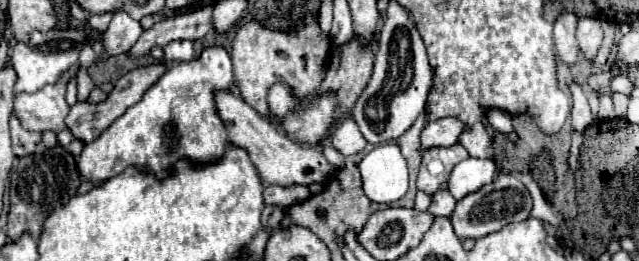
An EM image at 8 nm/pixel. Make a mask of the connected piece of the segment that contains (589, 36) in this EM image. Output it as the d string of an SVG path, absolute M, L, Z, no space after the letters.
M581 17L577 23L577 41L587 59L595 59L597 49L601 47L601 39L603 39L601 21L593 17Z

